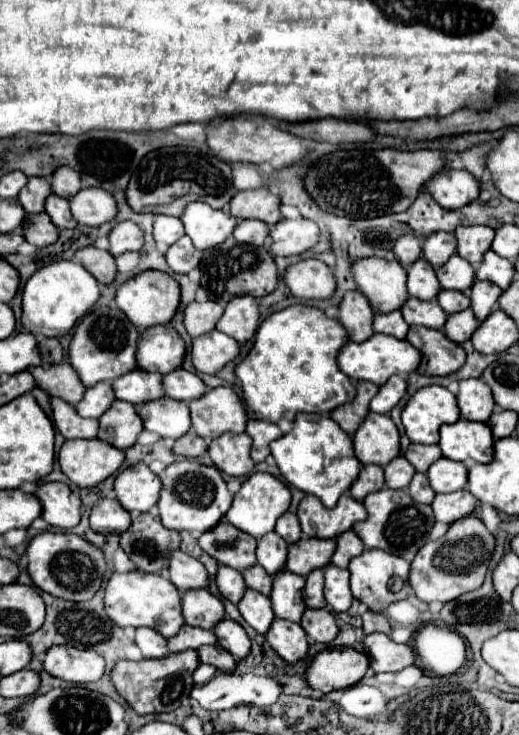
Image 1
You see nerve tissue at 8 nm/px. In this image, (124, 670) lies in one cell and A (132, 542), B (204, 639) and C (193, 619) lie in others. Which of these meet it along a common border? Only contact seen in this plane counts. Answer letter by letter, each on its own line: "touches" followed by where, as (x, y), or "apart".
A: apart
B: touches (185, 650)
C: apart

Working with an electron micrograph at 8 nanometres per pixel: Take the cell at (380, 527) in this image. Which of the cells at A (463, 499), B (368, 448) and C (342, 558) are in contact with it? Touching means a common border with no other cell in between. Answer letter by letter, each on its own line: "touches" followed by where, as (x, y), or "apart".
A: touches (433, 513)
B: apart
C: touches (359, 538)

